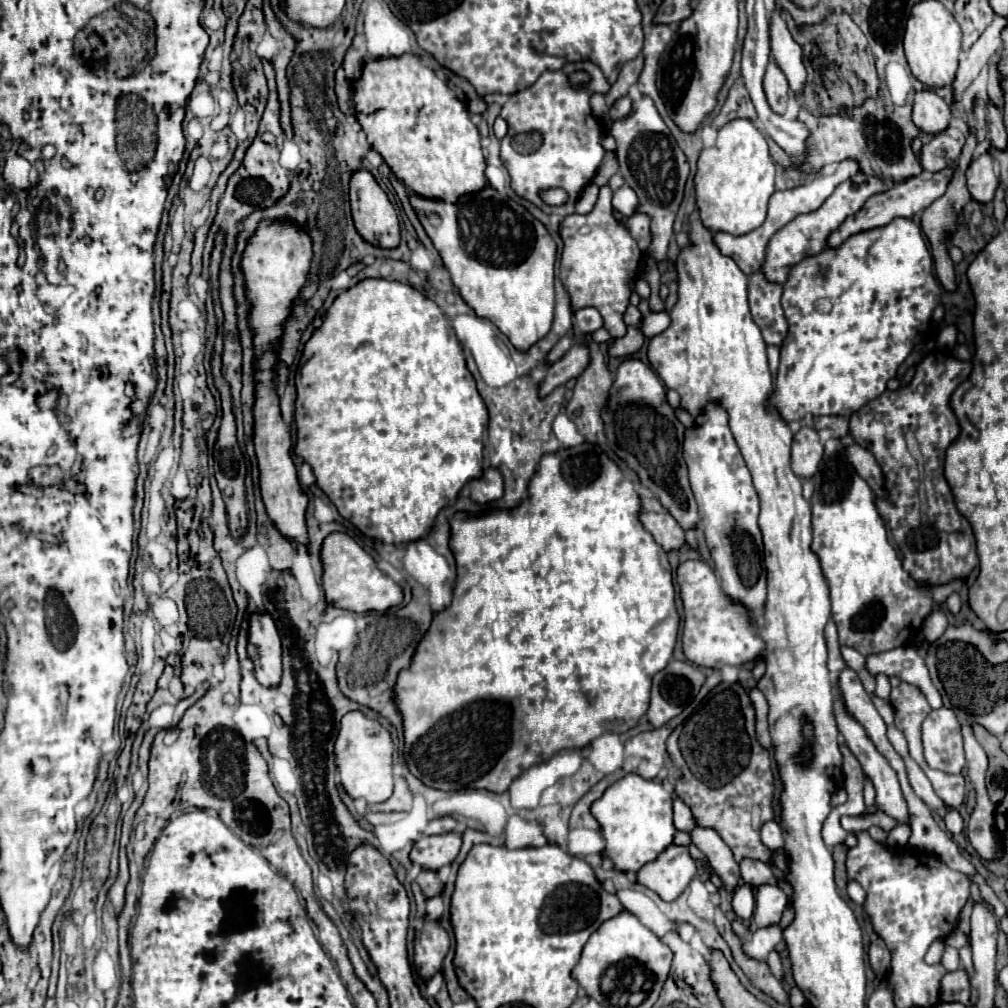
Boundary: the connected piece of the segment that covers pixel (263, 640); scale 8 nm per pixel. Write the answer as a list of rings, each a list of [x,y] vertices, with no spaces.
[[[252,613],[248,625],[248,657],[254,663],[254,675],[264,687],[276,687],[282,677],[282,643],[276,625],[268,613]]]

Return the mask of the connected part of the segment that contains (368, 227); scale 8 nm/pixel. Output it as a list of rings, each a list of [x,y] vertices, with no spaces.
[[[360,169],[350,179],[350,207],[352,207],[352,219],[356,225],[356,231],[368,241],[370,245],[376,245],[380,249],[394,249],[400,245],[400,223],[398,215],[388,201],[386,193],[378,187],[376,179],[370,175],[370,171]]]

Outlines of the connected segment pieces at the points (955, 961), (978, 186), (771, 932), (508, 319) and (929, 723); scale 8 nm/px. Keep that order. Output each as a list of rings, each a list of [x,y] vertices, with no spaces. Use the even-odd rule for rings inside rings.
[[[946,947],[946,953],[942,957],[942,965],[948,969],[948,971],[956,971],[960,967],[960,955],[958,955],[958,949],[954,947]]]
[[[988,153],[970,163],[966,171],[966,179],[968,179],[968,191],[974,201],[990,203],[994,199],[998,177],[994,173],[994,163]]]
[[[778,925],[762,927],[756,929],[750,939],[744,941],[744,955],[756,959],[756,961],[766,961],[768,953],[782,941],[782,929]]]
[[[490,185],[460,197],[456,203],[420,195],[410,195],[410,203],[438,249],[452,283],[478,317],[490,319],[518,351],[528,351],[550,331],[554,319],[556,243],[536,217]],[[432,211],[442,217],[438,227],[428,221]]]
[[[940,707],[928,715],[922,725],[924,759],[932,769],[944,773],[960,773],[966,765],[960,723],[952,709]]]

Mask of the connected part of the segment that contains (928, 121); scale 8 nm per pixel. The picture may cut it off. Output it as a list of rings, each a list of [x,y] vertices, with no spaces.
[[[924,89],[924,91],[914,95],[912,121],[922,133],[938,135],[950,125],[952,111],[942,97],[938,97],[930,89]]]

